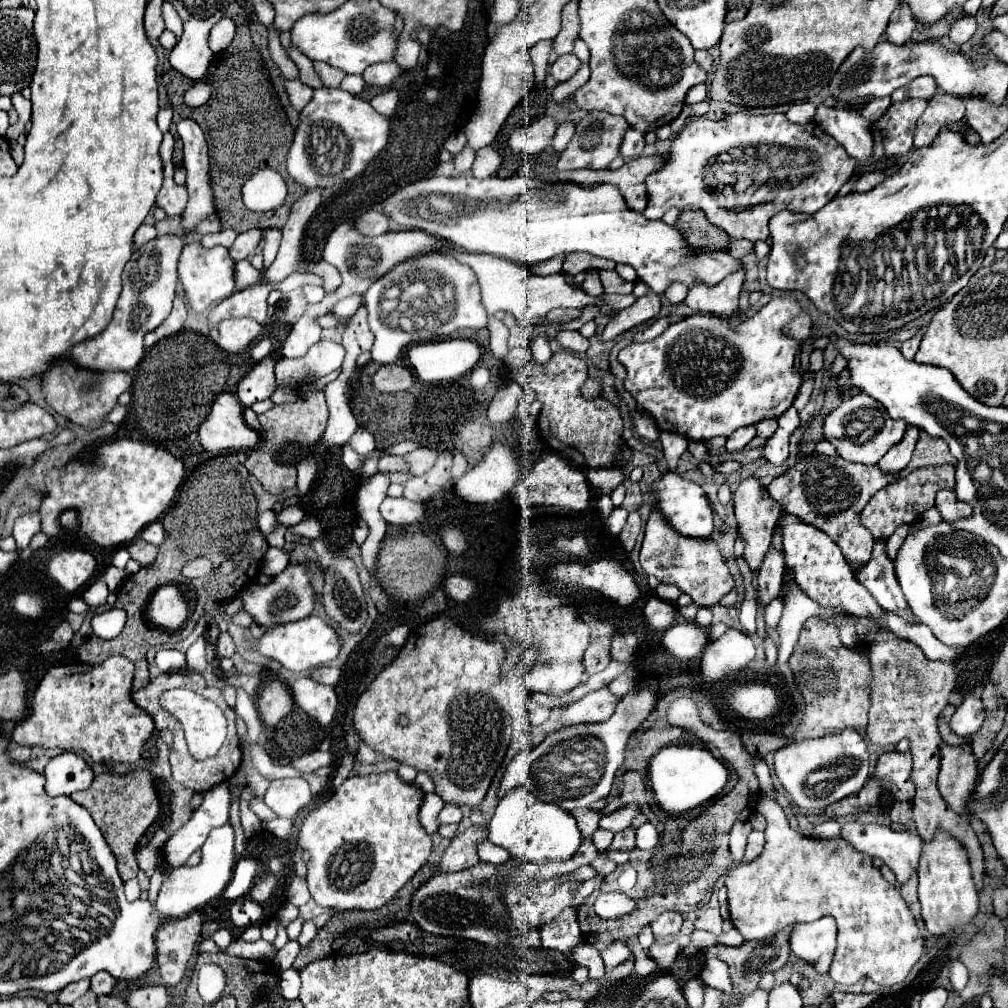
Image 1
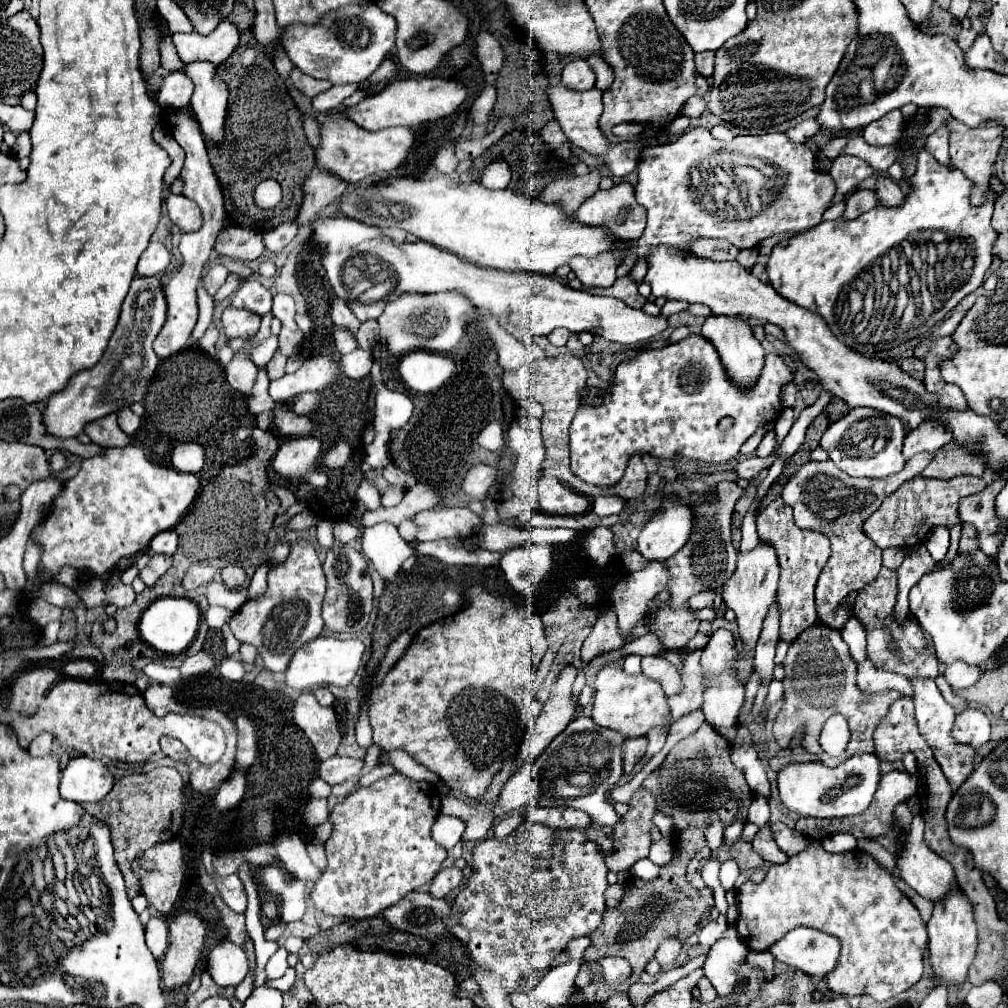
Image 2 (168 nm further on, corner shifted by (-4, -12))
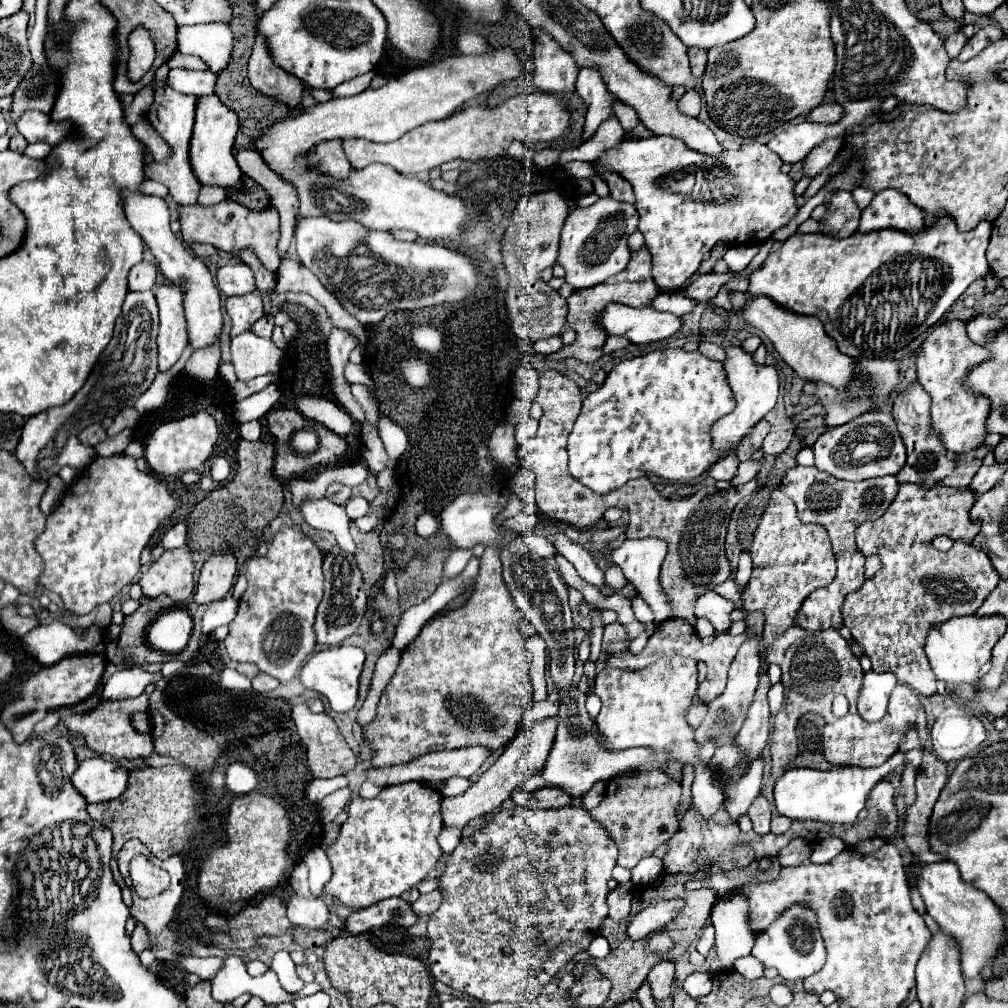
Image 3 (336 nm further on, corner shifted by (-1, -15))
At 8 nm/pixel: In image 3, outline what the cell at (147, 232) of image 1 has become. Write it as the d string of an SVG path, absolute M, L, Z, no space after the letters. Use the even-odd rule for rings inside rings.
M140 262L136 264L130 274L128 274L128 290L132 292L144 292L144 290L152 290L156 284L156 266L150 262Z

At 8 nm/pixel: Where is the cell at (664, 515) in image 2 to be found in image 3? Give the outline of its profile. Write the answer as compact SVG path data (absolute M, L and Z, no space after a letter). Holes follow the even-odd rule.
M642 538L642 540L624 540L624 544L620 548L614 548L610 550L608 554L604 554L602 558L606 562L612 562L614 566L618 566L626 580L636 588L640 590L640 596L644 598L644 602L652 608L654 612L654 622L664 622L672 616L672 606L668 604L668 594L662 592L660 588L660 566L662 566L662 560L666 556L666 542L664 540L658 540L658 538Z

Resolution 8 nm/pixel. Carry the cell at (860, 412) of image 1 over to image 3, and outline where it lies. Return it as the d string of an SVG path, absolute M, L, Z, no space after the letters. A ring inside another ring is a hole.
M868 412L852 420L850 424L828 428L812 446L816 468L822 472L830 472L830 476L840 480L866 480L878 478L886 474L896 474L906 464L906 448L902 436L896 428L896 420L886 412Z

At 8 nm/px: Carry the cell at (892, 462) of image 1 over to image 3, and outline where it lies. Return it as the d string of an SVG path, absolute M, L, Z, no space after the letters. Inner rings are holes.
M960 320L944 322L936 326L928 338L922 342L922 352L918 354L918 376L922 388L932 398L932 424L934 430L942 432L942 440L946 440L946 448L954 454L970 452L986 444L986 420L990 414L990 400L978 392L972 392L964 386L966 372L970 372L976 364L990 360L992 354L986 348L978 348L970 344L966 336L966 324Z

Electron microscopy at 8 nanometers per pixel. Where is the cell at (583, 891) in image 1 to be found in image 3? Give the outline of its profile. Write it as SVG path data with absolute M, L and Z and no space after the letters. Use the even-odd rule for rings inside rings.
M632 880L626 884L618 884L608 894L608 906L610 906L610 918L612 920L624 920L630 914L630 902L632 902Z

